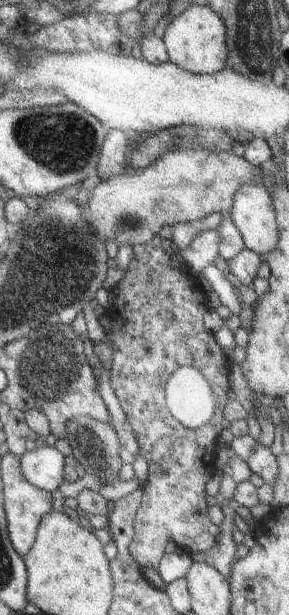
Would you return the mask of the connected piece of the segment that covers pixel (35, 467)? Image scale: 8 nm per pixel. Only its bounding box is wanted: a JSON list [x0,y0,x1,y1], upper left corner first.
[19,441,70,492]

